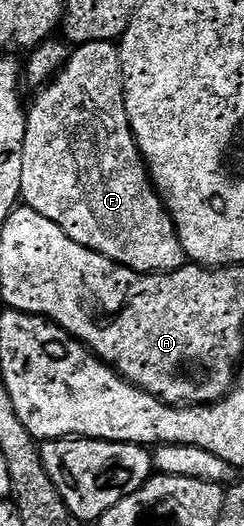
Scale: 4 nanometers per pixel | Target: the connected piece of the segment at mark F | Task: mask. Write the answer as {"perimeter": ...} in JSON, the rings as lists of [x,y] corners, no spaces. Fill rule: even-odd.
{"perimeter":[[[92,41],[74,48],[69,60],[40,92],[33,106],[28,106],[25,119],[25,138],[20,151],[20,200],[30,209],[39,211],[43,219],[51,219],[51,223],[75,239],[75,243],[111,259],[116,265],[126,265],[136,273],[167,273],[186,264],[173,220],[149,179],[125,118],[118,46],[112,41]]]}

